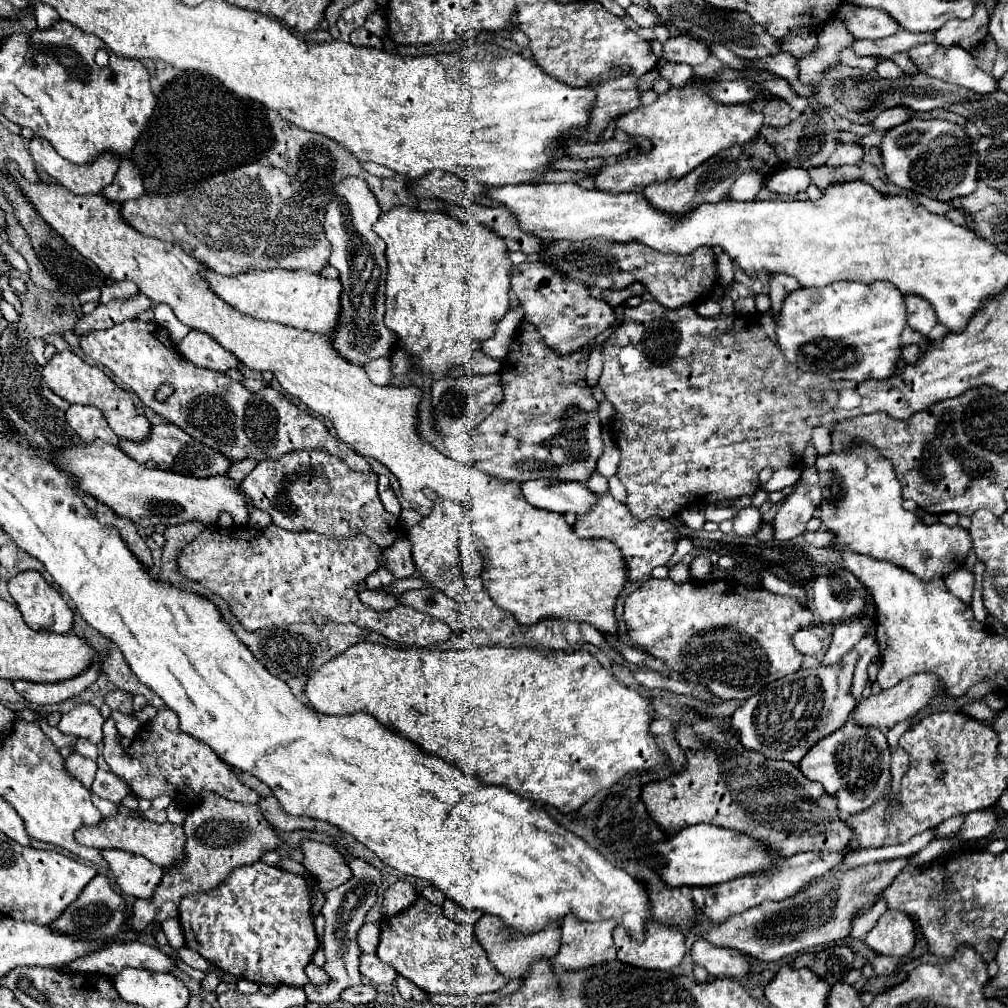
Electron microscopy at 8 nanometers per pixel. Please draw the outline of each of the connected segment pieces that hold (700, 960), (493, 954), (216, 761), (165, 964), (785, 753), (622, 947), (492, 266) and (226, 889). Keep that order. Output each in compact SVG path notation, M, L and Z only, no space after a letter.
M697 940L693 944L693 962L707 968L707 972L715 978L747 978L751 974L751 966L745 954L733 948L717 948L707 940Z
M483 914L481 920L475 924L475 936L481 942L481 946L485 948L489 960L493 962L493 966L505 974L505 978L521 978L529 966L533 962L539 960L549 960L557 954L559 950L559 940L561 940L561 928L557 922L551 922L547 928L543 928L539 934L509 934L509 930L503 926L503 922L497 916L489 916Z
M167 706L159 708L157 716L141 726L139 734L133 738L133 742L127 748L121 744L113 718L105 720L101 752L105 762L109 764L109 770L113 770L113 774L117 774L119 778L125 778L125 782L129 782L131 790L139 798L153 800L161 794L167 794L173 798L175 804L179 804L185 810L191 810L197 804L201 804L203 792L213 792L217 796L241 804L259 802L259 794L249 786L245 786L239 780L237 772L231 766L227 766L221 758L217 758L217 754L213 754L209 746L181 732L177 714Z
M137 940L129 942L113 942L113 946L105 946L105 950L97 950L97 954L89 954L89 958L77 958L69 972L79 974L119 974L123 968L145 968L151 972L173 972L175 962L167 958L159 948L141 944Z
M853 650L837 666L799 670L779 678L753 698L745 700L743 706L739 706L731 716L731 726L741 744L747 750L761 752L767 758L799 764L807 750L821 738L839 730L857 706L857 700L851 694L851 676L857 658L857 652Z
M651 922L647 926L647 938L643 944L637 944L637 940L633 940L623 928L615 928L615 948L617 948L617 958L629 966L637 966L637 968L647 968L647 970L671 970L675 966L681 964L683 956L685 956L685 936L671 926L663 926L659 922Z
M397 206L381 214L373 230L385 240L385 258L389 264L387 276L387 312L385 324L397 334L403 348L419 374L449 374L455 366L467 366L475 350L495 334L497 322L509 310L509 280L511 260L505 240L483 224L461 224L439 212L421 212L409 206Z
M255 862L253 866L241 866L217 888L207 894L185 896L179 906L179 920L185 934L185 946L199 952L225 972L247 978L257 984L289 984L303 988L309 980L305 966L311 962L317 950L317 934L311 916L311 896L309 880L285 872L281 868L269 866L265 862Z

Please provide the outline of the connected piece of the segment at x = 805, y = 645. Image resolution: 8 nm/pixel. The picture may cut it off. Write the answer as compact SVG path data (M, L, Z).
M811 628L797 630L793 634L793 642L795 642L795 646L797 646L797 650L801 654L811 654L811 656L819 656L821 654L821 640Z

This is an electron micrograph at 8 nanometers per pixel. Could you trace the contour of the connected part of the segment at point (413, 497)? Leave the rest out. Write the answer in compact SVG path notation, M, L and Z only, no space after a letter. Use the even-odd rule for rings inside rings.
M19 182L23 194L31 200L35 210L41 214L41 218L65 238L67 244L71 244L77 252L81 252L87 260L91 260L107 278L119 282L119 280L131 280L137 284L139 292L145 294L151 302L167 304L173 308L175 316L187 324L193 330L201 330L209 336L213 336L225 350L235 354L239 362L253 370L269 370L275 374L279 384L285 392L299 398L303 404L309 406L309 410L321 414L323 418L331 420L337 434L343 442L353 446L353 450L361 452L363 456L371 456L385 464L399 480L401 484L401 496L411 504L413 510L417 510L421 516L427 516L431 512L433 502L423 494L425 488L431 488L439 494L439 498L445 500L459 500L465 502L471 508L473 518L473 538L477 542L479 554L483 558L483 588L489 592L491 600L511 612L519 624L531 626L545 618L559 618L559 620L575 620L585 622L601 630L603 634L617 636L617 620L615 620L615 602L619 592L629 582L627 578L627 566L625 558L621 558L621 550L609 540L579 540L573 534L573 528L565 522L565 516L559 512L549 512L531 506L527 500L523 500L521 484L517 482L501 482L497 478L491 478L483 472L479 472L473 466L463 466L455 460L449 460L441 452L437 452L431 444L423 442L417 434L415 422L417 422L417 404L421 400L421 390L415 386L397 388L397 386L375 386L365 370L361 366L355 366L347 360L343 360L331 346L331 340L323 334L309 334L307 330L297 330L293 326L275 324L275 322L263 322L257 318L251 318L247 314L239 314L233 306L217 298L211 288L203 282L199 276L199 270L203 268L201 262L187 256L179 246L165 240L155 240L149 236L139 234L121 218L121 204L107 202L101 194L97 196L77 196L63 188L61 184L47 184L47 182Z

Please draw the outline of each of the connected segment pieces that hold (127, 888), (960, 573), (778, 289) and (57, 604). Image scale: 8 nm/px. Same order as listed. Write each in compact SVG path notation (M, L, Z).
M105 850L105 860L111 866L111 872L121 888L121 892L135 898L151 898L157 884L163 878L163 870L149 862L143 856L123 852L123 850Z
M961 568L961 570L955 570L953 574L949 574L949 578L945 578L945 586L949 590L949 594L957 596L961 602L965 602L967 606L971 604L971 596L973 596L973 586L975 586L975 580L973 580L973 572L969 568Z
M773 274L773 276L771 276L771 282L769 282L769 298L771 298L773 316L779 314L785 296L787 296L791 290L797 290L797 288L799 288L797 278L789 278L789 276L781 276L781 274Z
M19 572L17 576L13 576L9 580L9 594L13 596L13 600L17 602L23 620L35 628L35 630L49 630L49 632L57 632L57 634L65 634L71 630L73 626L73 612L69 608L69 602L51 586L45 582L45 578L39 572Z

